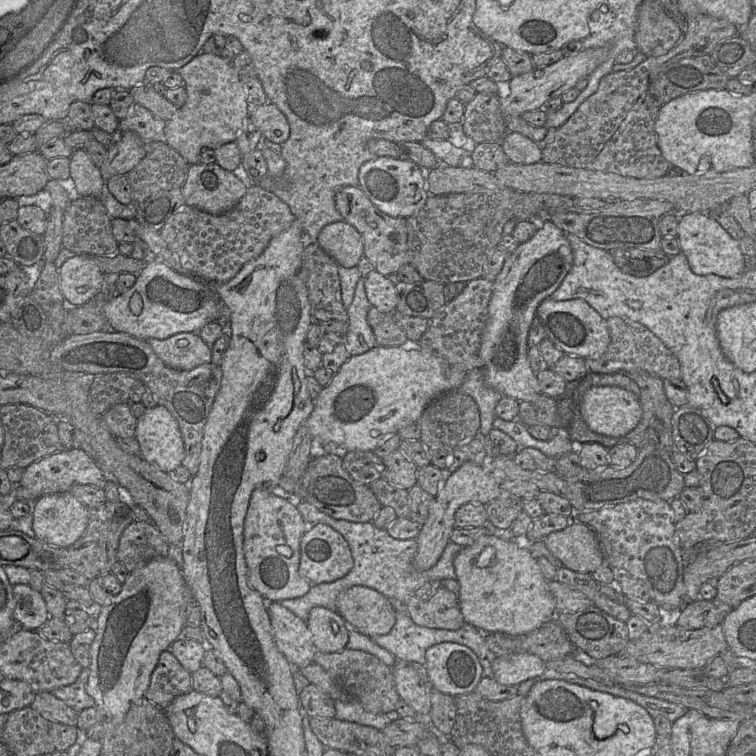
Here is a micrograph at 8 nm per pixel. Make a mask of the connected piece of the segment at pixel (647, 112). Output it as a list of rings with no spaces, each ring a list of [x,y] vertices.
[[[706,14],[687,16],[687,31],[669,51],[647,58],[631,70],[612,72],[604,76],[597,91],[588,97],[574,114],[556,130],[554,140],[542,149],[542,161],[547,164],[603,171],[625,177],[654,179],[667,175],[670,163],[657,144],[655,122],[662,105],[684,94],[726,89],[729,76],[713,61],[710,53],[723,39],[738,36],[739,27],[723,18]]]

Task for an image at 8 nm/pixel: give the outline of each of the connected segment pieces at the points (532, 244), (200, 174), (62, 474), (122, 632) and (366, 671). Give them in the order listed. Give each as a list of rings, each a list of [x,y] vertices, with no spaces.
[[[545,221],[537,226],[538,230],[535,235],[527,242],[519,244],[516,250],[508,256],[502,270],[493,281],[492,295],[479,349],[481,368],[486,383],[502,396],[514,398],[519,402],[531,400],[533,395],[542,394],[536,373],[530,367],[528,360],[529,329],[540,303],[558,289],[573,264],[573,251],[566,233],[551,221]]]
[[[218,164],[189,166],[181,187],[185,205],[220,215],[233,209],[247,192],[247,186]]]
[[[78,448],[63,449],[41,458],[24,468],[17,484],[34,495],[34,500],[48,494],[66,493],[74,484],[92,485],[104,489],[107,480],[98,464],[83,450]]]
[[[162,557],[131,572],[119,594],[97,611],[86,692],[95,700],[95,708],[103,712],[105,720],[124,717],[132,705],[145,696],[160,654],[169,650],[186,625],[186,608],[190,600],[181,567],[170,558]]]
[[[349,648],[333,653],[317,651],[313,663],[326,670],[347,695],[356,700],[365,711],[373,714],[385,714],[396,709],[400,696],[396,688],[392,667],[385,665],[374,655]]]

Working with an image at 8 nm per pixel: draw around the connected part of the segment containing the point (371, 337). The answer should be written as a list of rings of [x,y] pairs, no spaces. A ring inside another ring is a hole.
[[[365,278],[357,282],[352,303],[346,309],[348,314],[344,344],[351,356],[363,354],[377,346],[373,328],[367,321],[371,304],[365,291]]]

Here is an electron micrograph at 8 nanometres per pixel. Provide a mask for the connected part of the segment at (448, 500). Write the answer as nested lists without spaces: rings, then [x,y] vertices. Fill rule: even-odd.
[[[466,462],[451,473],[438,494],[434,497],[427,520],[421,525],[417,536],[417,552],[413,559],[413,566],[417,571],[431,569],[441,557],[445,547],[450,542],[450,535],[455,526],[455,513],[464,504],[480,502],[486,505],[498,497],[502,492],[508,492],[522,499],[537,499],[540,489],[533,483],[522,480],[507,480],[498,482],[487,466]]]

